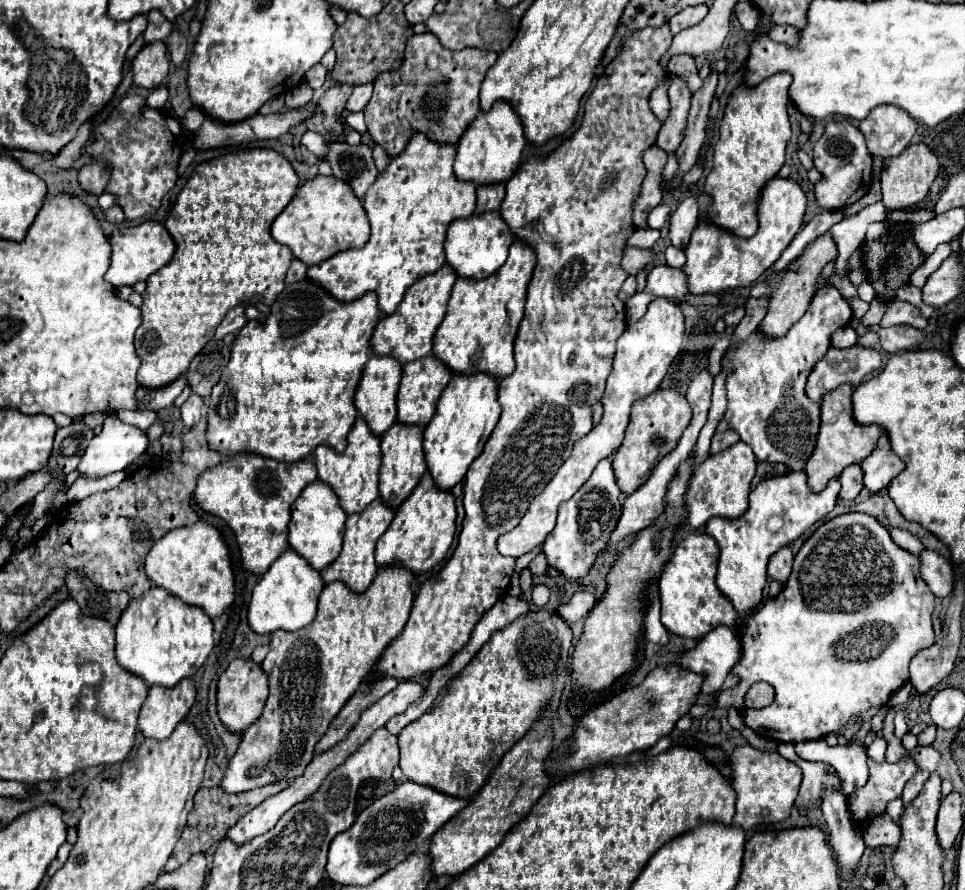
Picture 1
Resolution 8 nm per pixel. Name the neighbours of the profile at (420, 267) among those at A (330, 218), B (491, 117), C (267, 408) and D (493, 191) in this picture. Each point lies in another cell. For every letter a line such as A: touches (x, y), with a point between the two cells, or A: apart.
A: touches (351, 248)
B: touches (455, 174)
C: touches (342, 300)
D: touches (476, 200)

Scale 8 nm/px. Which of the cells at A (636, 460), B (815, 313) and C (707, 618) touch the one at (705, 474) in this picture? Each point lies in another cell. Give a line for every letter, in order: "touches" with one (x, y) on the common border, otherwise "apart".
A: apart
B: touches (751, 449)
C: touches (695, 529)

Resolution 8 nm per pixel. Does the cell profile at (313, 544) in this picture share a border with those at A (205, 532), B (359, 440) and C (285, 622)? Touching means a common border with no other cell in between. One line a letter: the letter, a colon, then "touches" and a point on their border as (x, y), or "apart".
A: apart
B: touches (334, 495)
C: touches (304, 559)

